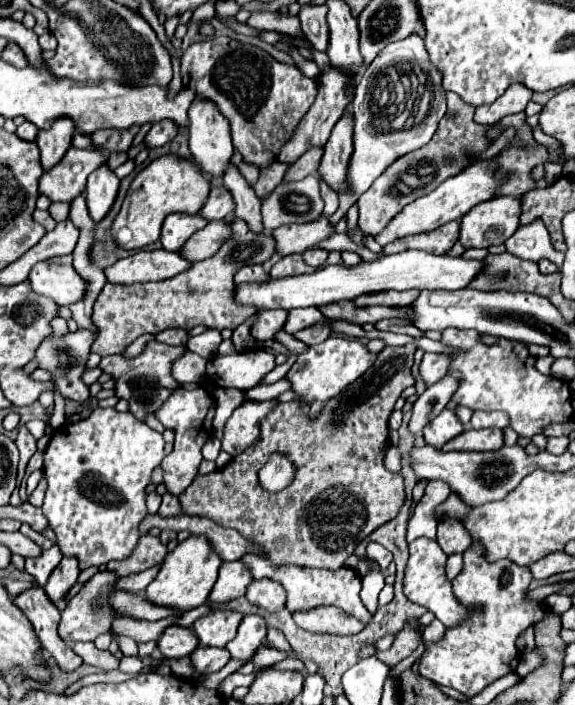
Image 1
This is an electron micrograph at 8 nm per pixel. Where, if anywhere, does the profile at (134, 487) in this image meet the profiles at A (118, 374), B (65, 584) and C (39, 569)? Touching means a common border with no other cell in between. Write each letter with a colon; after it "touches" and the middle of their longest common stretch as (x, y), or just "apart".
A: touches (136, 417)
B: touches (74, 559)
C: touches (59, 550)

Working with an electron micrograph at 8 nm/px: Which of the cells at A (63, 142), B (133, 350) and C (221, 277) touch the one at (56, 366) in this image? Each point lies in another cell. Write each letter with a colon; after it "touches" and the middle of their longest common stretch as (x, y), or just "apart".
A: apart
B: apart
C: touches (93, 341)

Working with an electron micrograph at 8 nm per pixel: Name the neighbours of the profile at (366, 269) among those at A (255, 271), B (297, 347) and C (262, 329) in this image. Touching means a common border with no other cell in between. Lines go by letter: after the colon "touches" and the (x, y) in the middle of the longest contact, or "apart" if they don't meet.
A: touches (252, 282)
B: apart
C: touches (273, 309)

